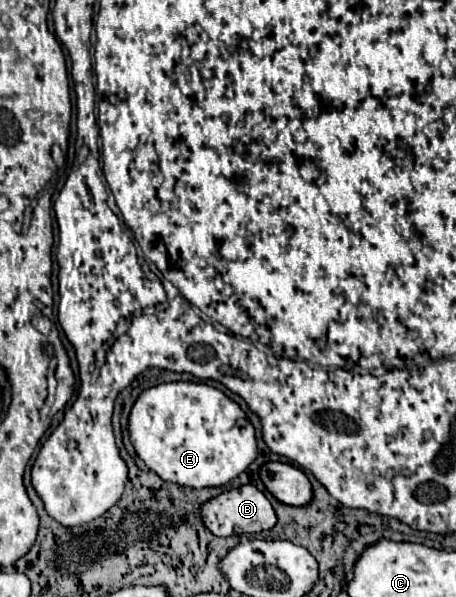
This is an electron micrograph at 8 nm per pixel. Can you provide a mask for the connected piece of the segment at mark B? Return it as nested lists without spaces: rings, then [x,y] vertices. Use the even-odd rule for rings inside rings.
[[[252,484],[236,488],[236,490],[228,490],[212,500],[208,500],[202,506],[202,518],[206,528],[216,534],[216,536],[244,536],[244,534],[258,534],[262,530],[270,530],[276,524],[276,512],[272,508],[272,504],[268,502],[268,498],[254,488]]]

